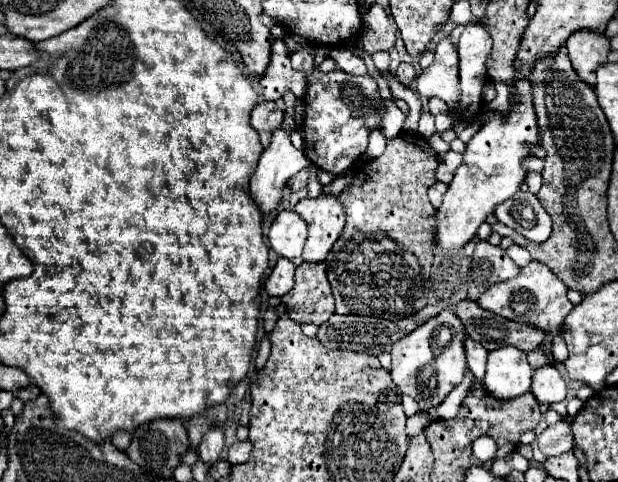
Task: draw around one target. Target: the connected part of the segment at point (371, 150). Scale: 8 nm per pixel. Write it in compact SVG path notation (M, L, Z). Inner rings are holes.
M378 125L378 127L374 127L374 129L370 131L366 155L368 155L370 159L372 159L372 157L378 157L378 155L380 155L380 151L384 151L384 147L386 147L386 137L384 137L384 133L382 133L380 125Z

